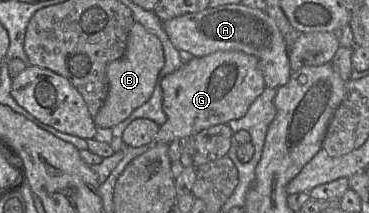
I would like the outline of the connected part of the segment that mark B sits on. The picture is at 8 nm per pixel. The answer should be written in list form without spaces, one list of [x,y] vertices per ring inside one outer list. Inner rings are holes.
[[[134,22],[127,39],[124,56],[107,66],[109,92],[102,107],[93,118],[96,127],[112,128],[128,118],[153,94],[157,77],[165,63],[160,40],[140,23]]]

